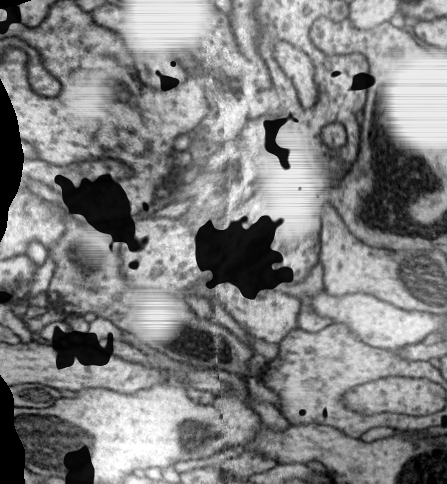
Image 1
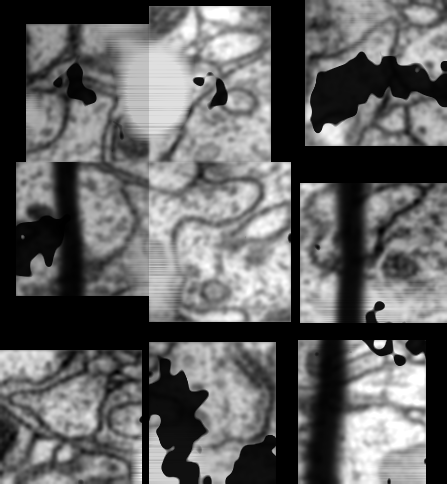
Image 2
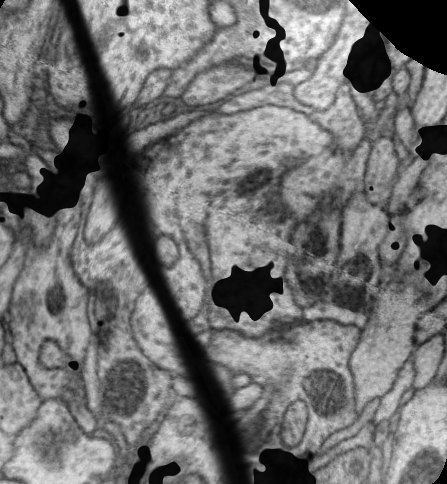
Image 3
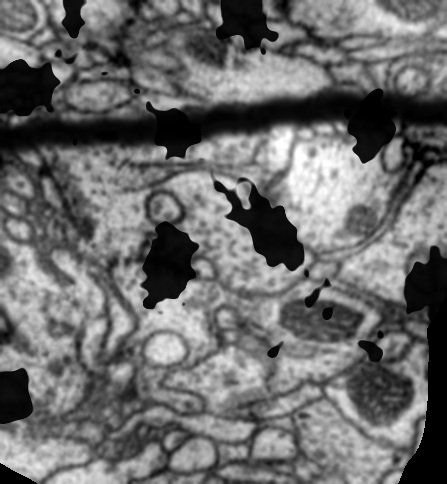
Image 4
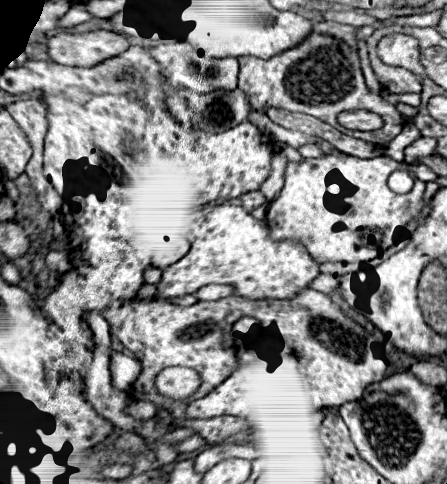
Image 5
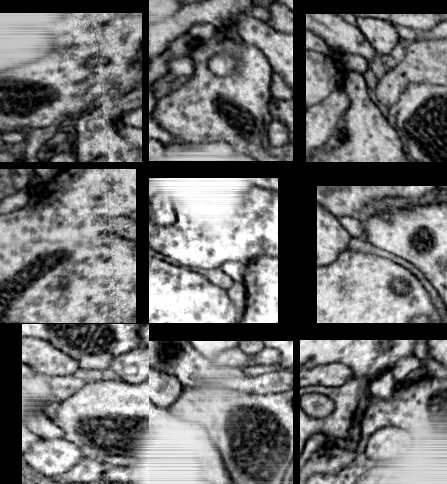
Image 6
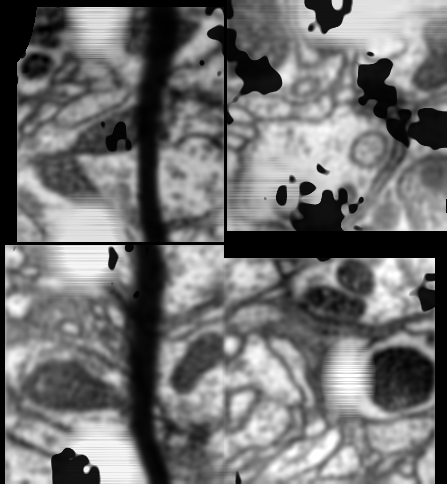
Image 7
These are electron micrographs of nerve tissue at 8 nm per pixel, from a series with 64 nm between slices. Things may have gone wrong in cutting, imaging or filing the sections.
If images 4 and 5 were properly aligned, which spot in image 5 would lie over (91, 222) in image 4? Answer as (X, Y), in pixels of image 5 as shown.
(91, 266)

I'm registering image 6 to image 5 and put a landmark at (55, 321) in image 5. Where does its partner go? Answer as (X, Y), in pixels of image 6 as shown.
(89, 111)

